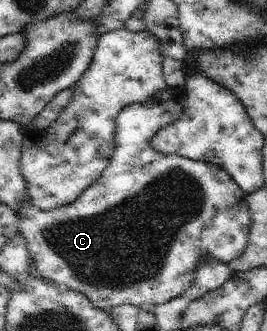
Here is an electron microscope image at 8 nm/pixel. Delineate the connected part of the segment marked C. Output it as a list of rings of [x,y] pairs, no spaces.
[[[176,86],[161,89],[155,93],[151,100],[145,102],[136,102],[124,107],[124,109],[116,116],[117,125],[115,133],[114,153],[110,158],[108,167],[103,171],[100,179],[97,179],[78,199],[75,203],[58,209],[43,212],[34,205],[22,204],[19,212],[16,212],[18,219],[19,234],[24,237],[27,242],[28,255],[30,263],[34,264],[36,271],[41,274],[41,279],[50,279],[52,283],[56,283],[60,288],[71,289],[83,293],[94,306],[108,311],[110,313],[115,307],[130,304],[131,306],[149,306],[155,307],[160,304],[168,303],[170,300],[181,296],[195,281],[195,272],[202,264],[207,262],[222,262],[227,264],[229,261],[235,260],[244,253],[249,240],[249,231],[251,226],[251,213],[247,200],[247,193],[244,193],[236,182],[230,177],[230,174],[220,166],[210,162],[200,160],[191,160],[180,156],[163,156],[161,153],[154,151],[149,146],[149,139],[159,132],[164,126],[172,123],[174,119],[179,118],[184,109],[184,102],[187,100],[185,94],[185,86]]]

